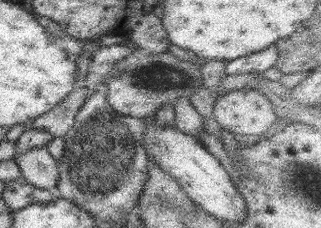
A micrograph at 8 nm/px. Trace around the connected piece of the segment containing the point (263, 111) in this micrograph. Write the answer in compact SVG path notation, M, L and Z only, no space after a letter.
M243 85L219 96L213 113L222 129L248 136L264 134L279 118L264 95Z

